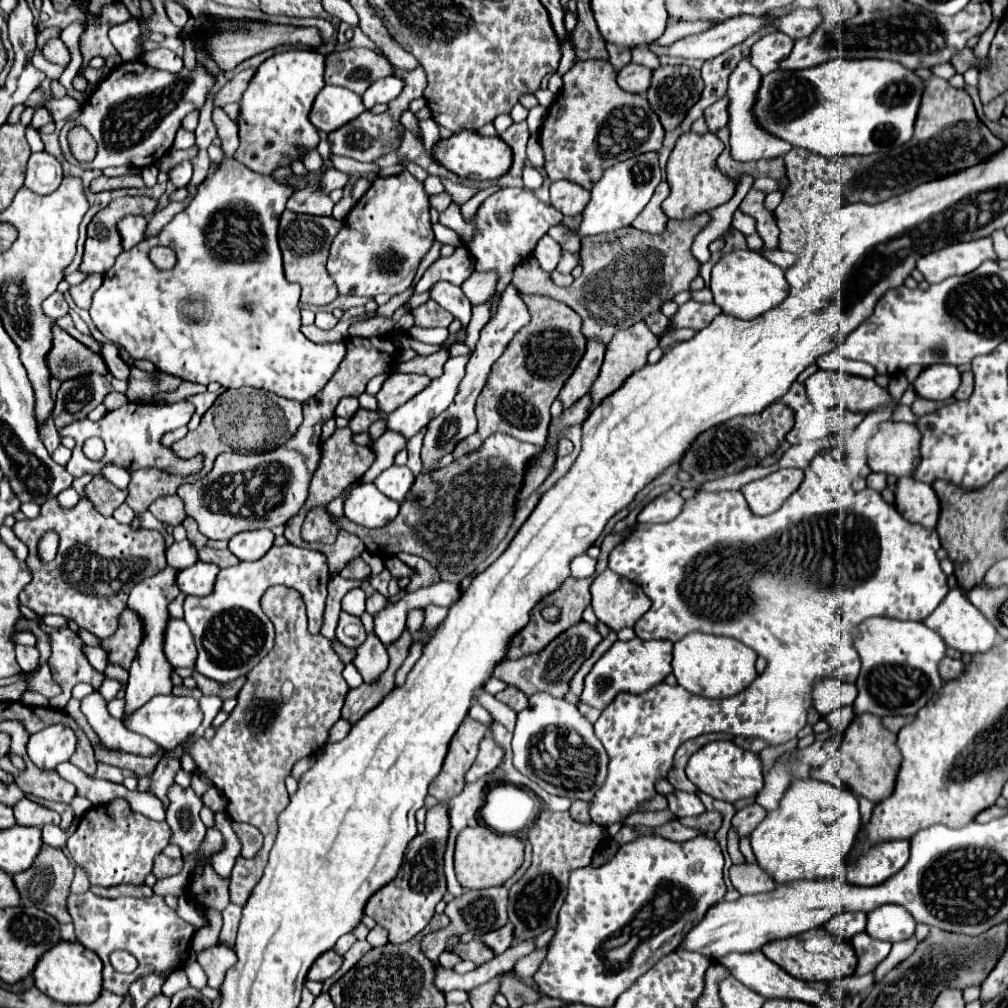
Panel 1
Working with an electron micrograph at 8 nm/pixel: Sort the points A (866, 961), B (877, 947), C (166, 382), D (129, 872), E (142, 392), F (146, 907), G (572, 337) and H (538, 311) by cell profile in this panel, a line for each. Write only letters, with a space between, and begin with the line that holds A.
A B
C E
D
F
G H

